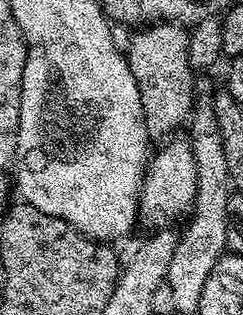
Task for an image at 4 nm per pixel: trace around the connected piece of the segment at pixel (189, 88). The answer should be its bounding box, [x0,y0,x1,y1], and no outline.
[129,22,195,139]

